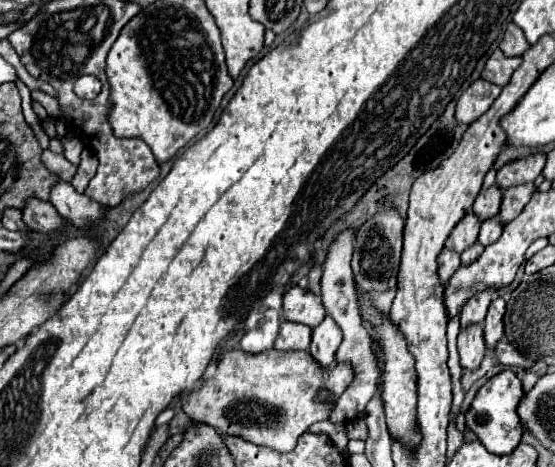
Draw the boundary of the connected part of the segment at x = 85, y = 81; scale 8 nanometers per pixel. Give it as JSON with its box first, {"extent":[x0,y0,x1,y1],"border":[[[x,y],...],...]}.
{"extent":[74,76,102,98],"border":[[[80,76],[76,80],[76,86],[74,86],[74,92],[80,96],[80,98],[96,98],[98,92],[100,92],[102,84],[98,78],[94,76]]]}

